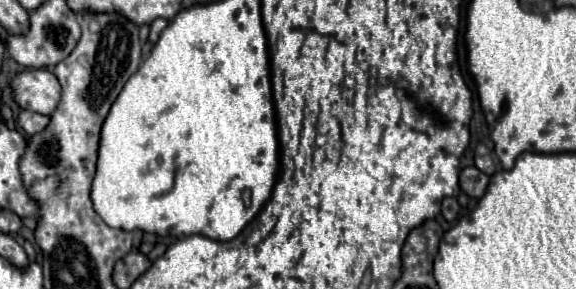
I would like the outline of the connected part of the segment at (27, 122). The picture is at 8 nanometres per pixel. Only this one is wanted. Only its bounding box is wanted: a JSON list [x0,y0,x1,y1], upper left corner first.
[17,111,49,135]

